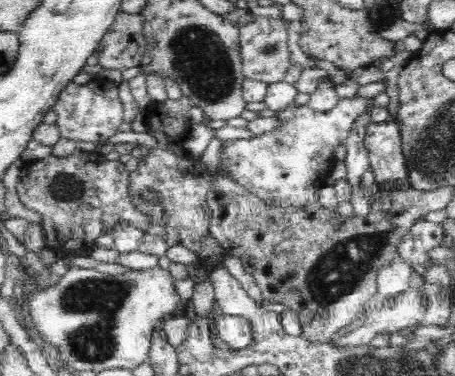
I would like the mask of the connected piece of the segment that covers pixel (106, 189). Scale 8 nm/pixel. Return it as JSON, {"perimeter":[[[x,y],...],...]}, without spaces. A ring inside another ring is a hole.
{"perimeter":[[[76,150],[70,156],[58,158],[48,155],[42,160],[35,160],[23,165],[16,186],[19,200],[30,210],[36,210],[42,216],[42,236],[46,249],[52,250],[59,260],[66,256],[90,256],[90,249],[102,236],[112,235],[119,223],[128,223],[142,230],[145,234],[158,235],[169,246],[179,244],[178,232],[174,228],[155,224],[150,216],[138,212],[127,197],[128,170],[120,160],[106,161],[97,150],[86,152]]]}

